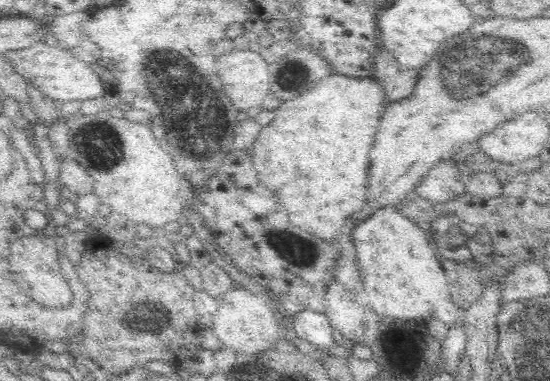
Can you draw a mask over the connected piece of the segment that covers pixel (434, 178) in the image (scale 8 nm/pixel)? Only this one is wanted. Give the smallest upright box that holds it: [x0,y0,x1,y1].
[413,159,464,202]

